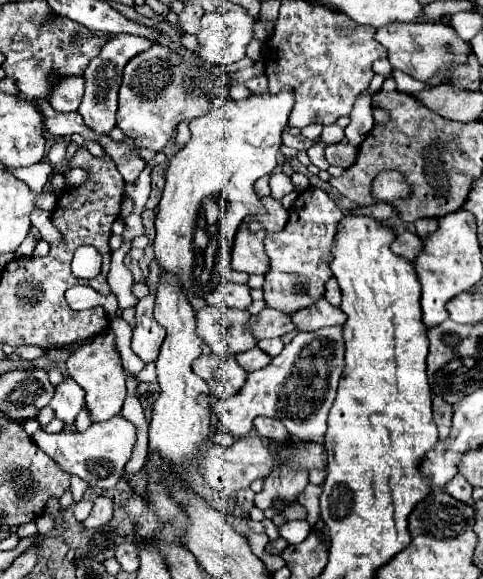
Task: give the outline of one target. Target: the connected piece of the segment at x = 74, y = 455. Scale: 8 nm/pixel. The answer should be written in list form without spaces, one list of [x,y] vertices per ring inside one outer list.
[[[115,416],[105,422],[91,424],[85,432],[71,432],[63,430],[57,434],[49,434],[45,430],[37,430],[31,440],[39,450],[43,450],[65,474],[83,478],[89,486],[97,488],[113,488],[123,474],[127,460],[131,458],[135,446],[135,426],[125,420],[123,416]]]

